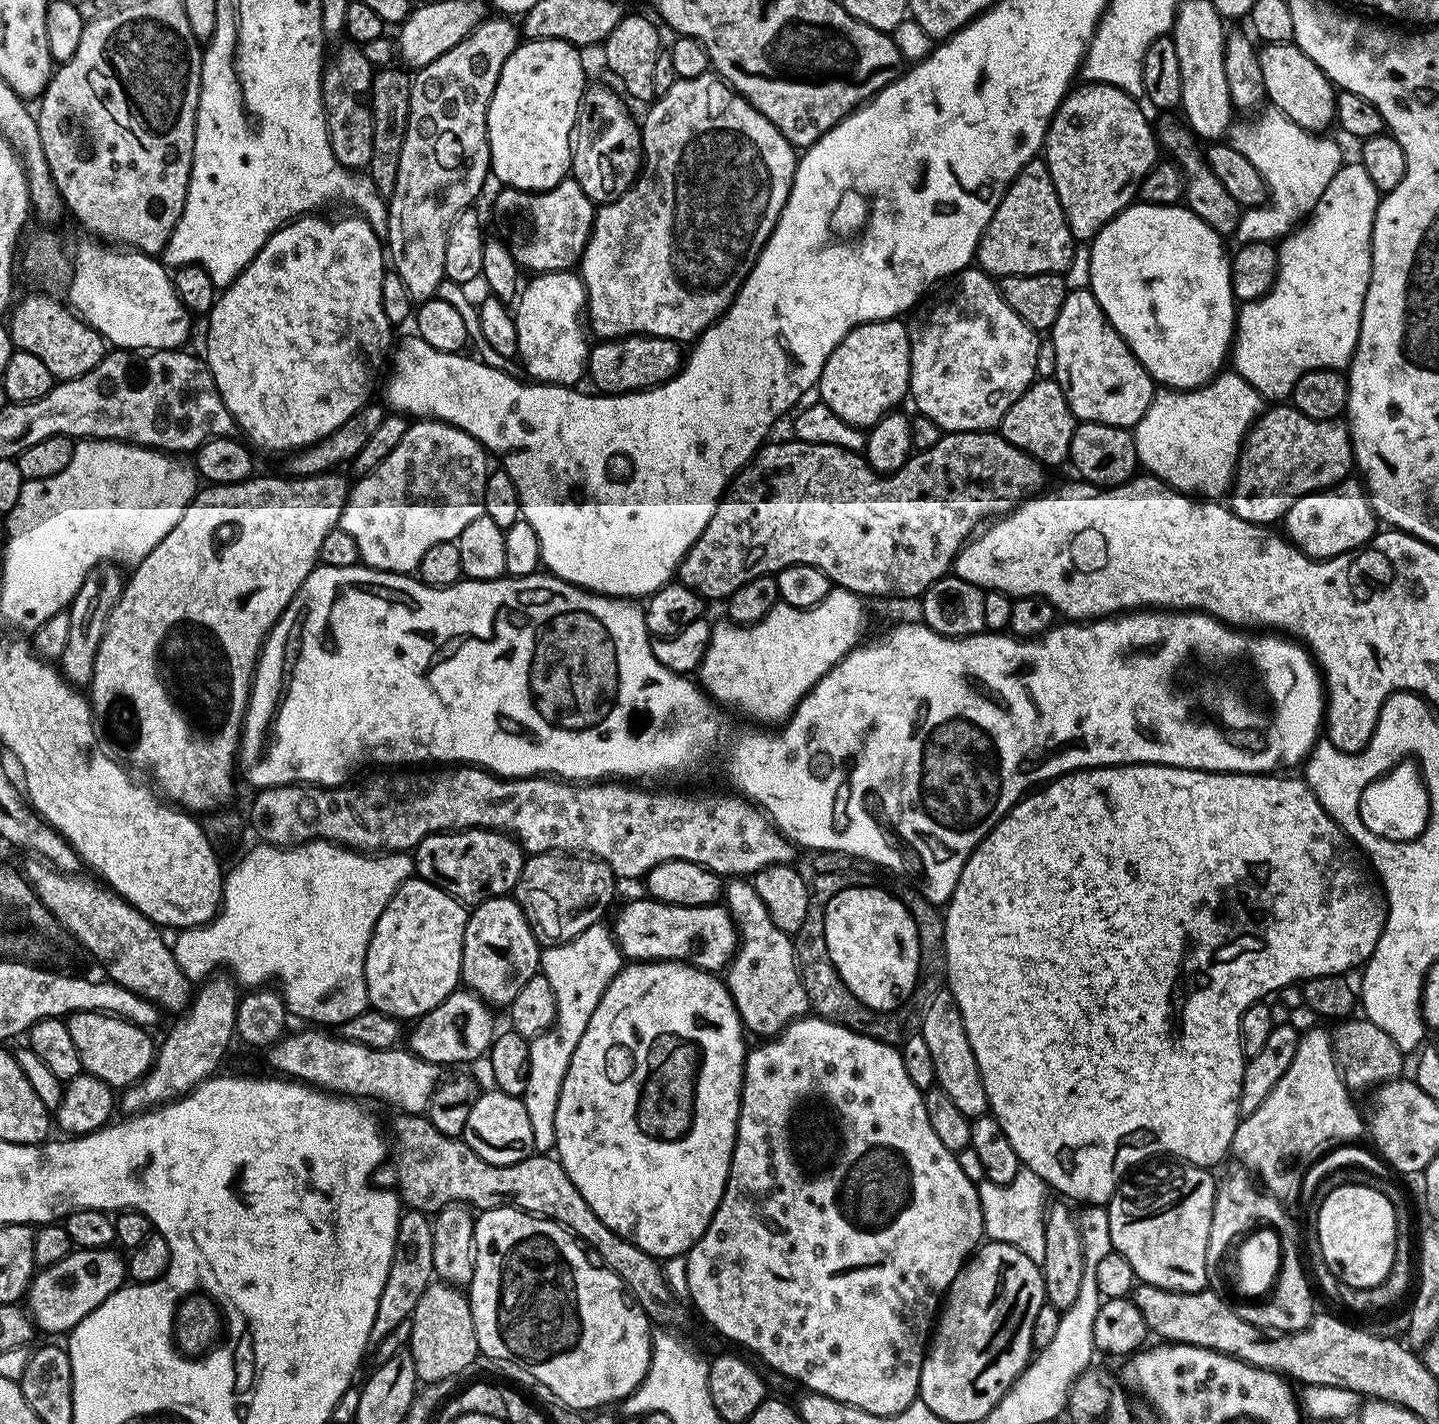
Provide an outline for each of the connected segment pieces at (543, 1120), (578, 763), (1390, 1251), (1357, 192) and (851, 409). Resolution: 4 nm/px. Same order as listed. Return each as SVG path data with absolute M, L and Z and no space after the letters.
M557 1019L554 1027L539 1035L531 1037L530 1070L526 1078L526 1090L522 1097L526 1106L526 1115L530 1118L530 1130L534 1130L534 1149L537 1153L548 1154L556 1147L554 1134L554 1114L558 1114L558 1094L562 1094L562 1082L566 1078L566 1070L570 1066L570 1058L574 1058L574 1050L578 1050L578 1042L582 1042L582 1034L586 1034L587 1019Z
M324 564L312 569L312 573L302 582L296 591L296 597L288 603L288 609L277 618L268 633L264 647L260 649L260 659L256 662L256 671L252 677L252 687L248 694L248 709L244 712L244 727L240 729L240 750L238 768L253 784L253 789L277 788L283 784L314 784L322 788L338 788L353 779L352 771L373 760L380 766L420 766L423 760L437 760L440 766L475 766L485 768L496 776L519 778L521 776L550 776L573 782L604 782L609 778L636 778L632 776L692 776L708 760L712 752L712 715L717 705L711 696L700 687L695 679L679 676L677 672L666 670L652 653L652 640L646 622L643 607L635 599L623 596L602 596L599 592L587 592L577 584L566 582L551 574L533 574L531 576L508 576L499 580L461 579L458 584L448 584L445 588L432 588L412 574L398 572L380 572L377 568L339 568L336 564Z
M1342 1185L1327 1194L1316 1211L1314 1227L1320 1256L1339 1283L1370 1288L1386 1279L1394 1264L1395 1214L1390 1199L1370 1186Z
M1341 163L1340 168L1334 174L1334 178L1330 178L1330 186L1326 186L1326 194L1322 194L1322 198L1318 198L1316 209L1310 213L1299 227L1289 232L1283 240L1279 241L1278 251L1280 257L1278 258L1276 281L1272 289L1262 298L1249 300L1239 305L1236 313L1234 343L1230 349L1230 364L1241 378L1246 382L1250 382L1250 386L1254 386L1254 390L1260 392L1265 401L1287 401L1292 395L1298 378L1302 378L1302 374L1306 374L1310 370L1318 370L1319 368L1338 368L1344 370L1352 363L1352 355L1356 353L1356 343L1360 333L1362 310L1366 302L1366 290L1370 286L1370 274L1372 273L1372 227L1376 217L1376 208L1380 205L1381 195L1380 191L1374 186L1374 182L1370 182L1370 174L1366 174L1366 170L1360 163Z
M903 319L872 320L868 324L860 324L852 328L846 338L826 358L826 366L820 375L818 385L819 399L838 418L855 424L857 428L867 429L879 422L885 415L897 407L900 399L909 395L908 380L912 376L912 351L908 345L908 325Z

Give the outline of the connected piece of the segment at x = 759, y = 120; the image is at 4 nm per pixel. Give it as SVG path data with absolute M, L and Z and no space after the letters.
M705 74L698 78L681 80L679 78L651 105L652 109L642 116L642 167L632 187L627 188L617 200L597 207L596 217L592 223L592 233L586 242L586 250L578 265L580 277L584 280L588 307L586 320L591 331L597 332L600 340L615 340L622 336L665 336L667 340L677 342L695 341L705 332L718 317L732 305L732 299L742 286L742 282L750 274L758 254L766 246L778 218L782 214L782 206L786 206L786 198L792 189L792 179L796 173L798 152L787 138L769 122L749 100L744 99L731 84L715 74Z

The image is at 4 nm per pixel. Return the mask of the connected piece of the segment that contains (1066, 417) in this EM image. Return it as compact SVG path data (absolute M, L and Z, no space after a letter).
M1040 378L1025 390L1022 398L1018 398L1018 402L1010 406L1010 410L1006 410L998 431L1006 438L1006 442L1021 448L1026 454L1030 454L1033 460L1051 466L1068 460L1070 438L1074 434L1077 423L1055 379Z

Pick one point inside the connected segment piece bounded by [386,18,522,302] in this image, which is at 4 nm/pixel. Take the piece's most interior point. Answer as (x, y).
(444, 160)

